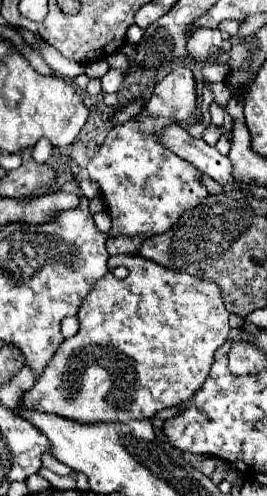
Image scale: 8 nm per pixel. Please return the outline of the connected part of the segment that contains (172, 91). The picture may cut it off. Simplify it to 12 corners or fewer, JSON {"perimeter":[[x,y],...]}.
{"perimeter":[[180,64],[86,168],[110,236],[162,234],[208,190],[156,140],[194,120]]}

